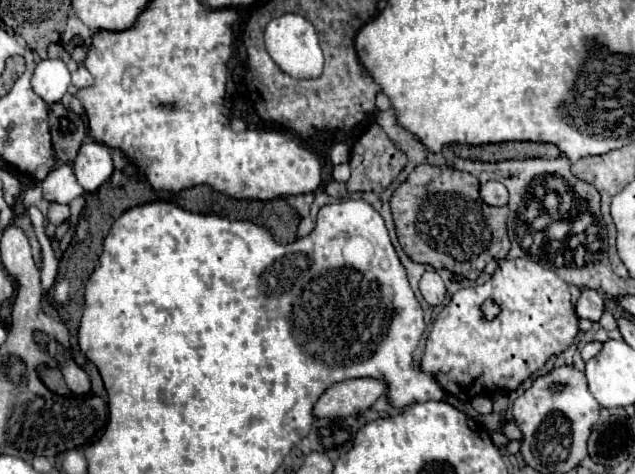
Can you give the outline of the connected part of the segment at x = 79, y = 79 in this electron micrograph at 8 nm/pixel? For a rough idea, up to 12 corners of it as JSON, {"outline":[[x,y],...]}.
{"outline":[[83,65],[71,73],[71,81],[77,89],[91,87],[93,77]]}

